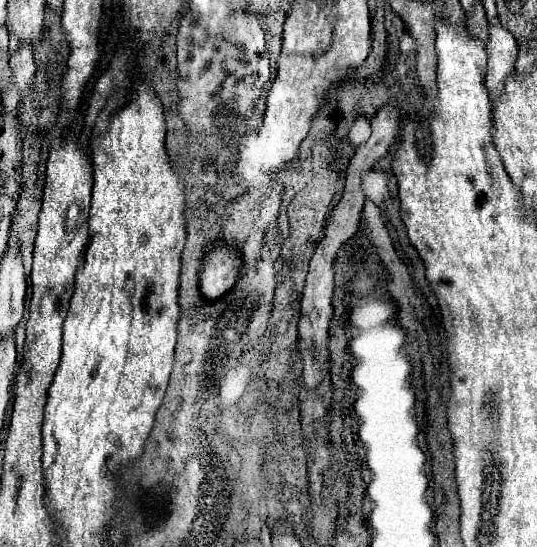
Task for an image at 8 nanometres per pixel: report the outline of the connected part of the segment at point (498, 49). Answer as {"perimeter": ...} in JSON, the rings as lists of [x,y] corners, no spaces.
{"perimeter":[[[500,24],[490,26],[486,88],[490,92],[492,102],[498,102],[504,90],[504,80],[514,72],[516,58],[518,58],[518,44],[514,36]]]}

